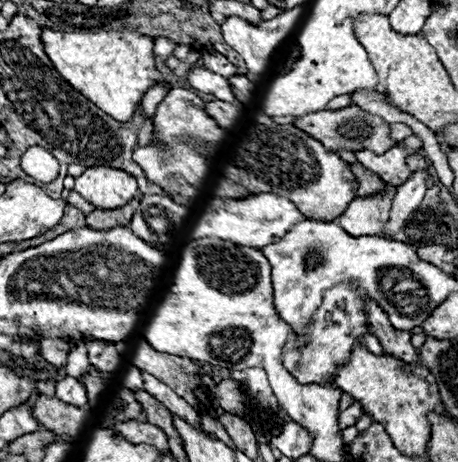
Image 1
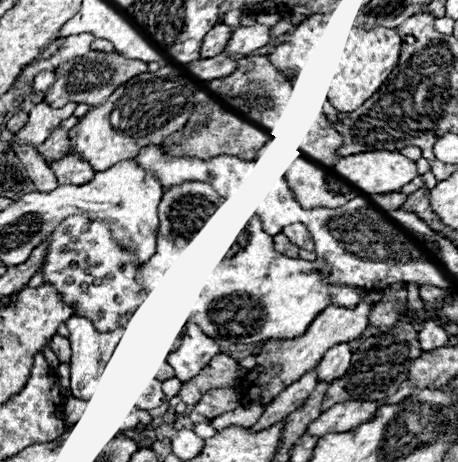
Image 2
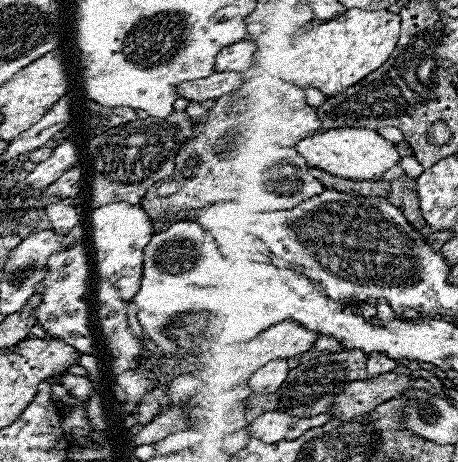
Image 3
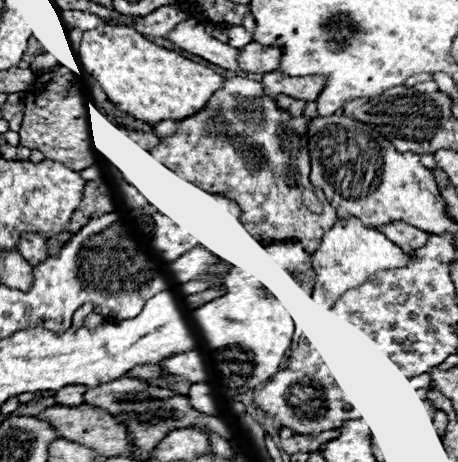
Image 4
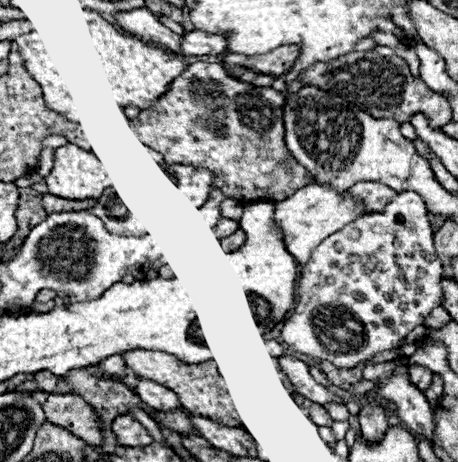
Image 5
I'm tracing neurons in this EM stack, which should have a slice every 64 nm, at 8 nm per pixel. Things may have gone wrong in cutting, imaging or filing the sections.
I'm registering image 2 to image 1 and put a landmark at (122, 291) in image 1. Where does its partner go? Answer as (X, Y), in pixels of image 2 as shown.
(375, 239)

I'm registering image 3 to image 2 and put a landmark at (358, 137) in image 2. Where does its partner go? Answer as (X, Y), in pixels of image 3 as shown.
(337, 115)

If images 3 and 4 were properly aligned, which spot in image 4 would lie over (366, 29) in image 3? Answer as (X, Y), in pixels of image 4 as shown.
(114, 45)

